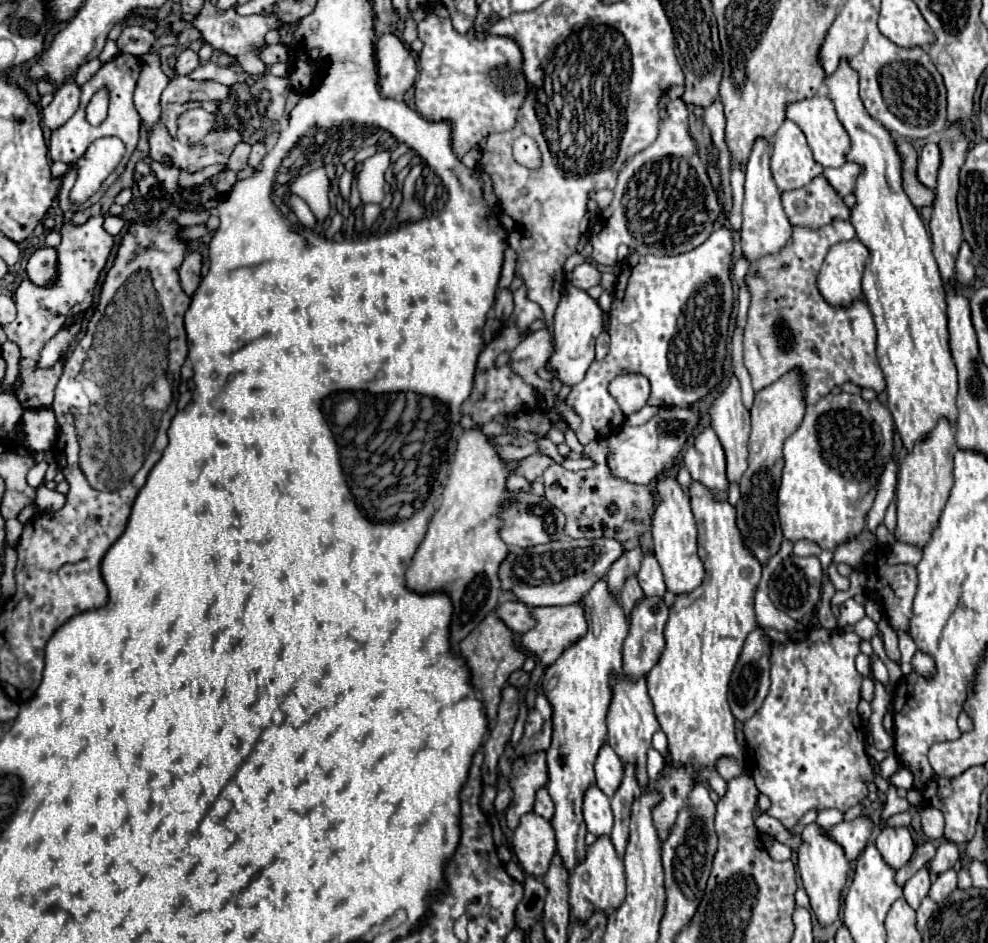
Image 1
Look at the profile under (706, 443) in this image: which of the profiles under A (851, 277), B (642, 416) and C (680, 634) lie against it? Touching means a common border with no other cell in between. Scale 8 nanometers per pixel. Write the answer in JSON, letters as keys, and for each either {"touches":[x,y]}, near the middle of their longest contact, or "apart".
{"A":"apart","B":"apart","C":{"touches":[710,488]}}

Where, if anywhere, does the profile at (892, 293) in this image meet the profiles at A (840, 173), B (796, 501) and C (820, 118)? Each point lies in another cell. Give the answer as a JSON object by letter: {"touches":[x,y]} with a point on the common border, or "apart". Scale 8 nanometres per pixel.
{"A":{"touches":[857,173]},"B":{"touches":[892,420]},"C":{"touches":[841,124]}}

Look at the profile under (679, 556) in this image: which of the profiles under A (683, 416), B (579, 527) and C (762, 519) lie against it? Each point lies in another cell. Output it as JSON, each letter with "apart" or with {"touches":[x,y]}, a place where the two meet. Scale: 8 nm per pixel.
{"A":{"touches":[661,474]},"B":{"touches":[653,508]},"C":"apart"}

